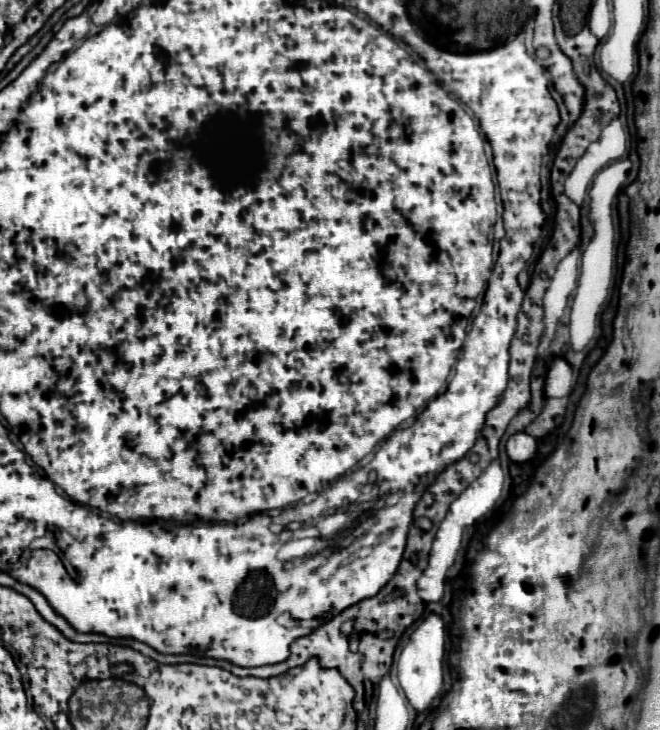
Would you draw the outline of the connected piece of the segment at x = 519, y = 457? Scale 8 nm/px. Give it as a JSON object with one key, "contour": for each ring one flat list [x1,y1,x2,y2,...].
{"contour":[[517,432,507,440,507,454,513,462,527,462,537,452,537,440,525,432]]}

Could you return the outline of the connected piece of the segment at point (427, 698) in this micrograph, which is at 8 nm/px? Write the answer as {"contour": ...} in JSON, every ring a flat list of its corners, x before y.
{"contour":[[429,614,417,630,411,634,409,644,403,648,399,656,399,684,409,700,409,704,421,712,431,706,433,698,443,688,443,656,445,656,445,628,443,620,437,614]]}

